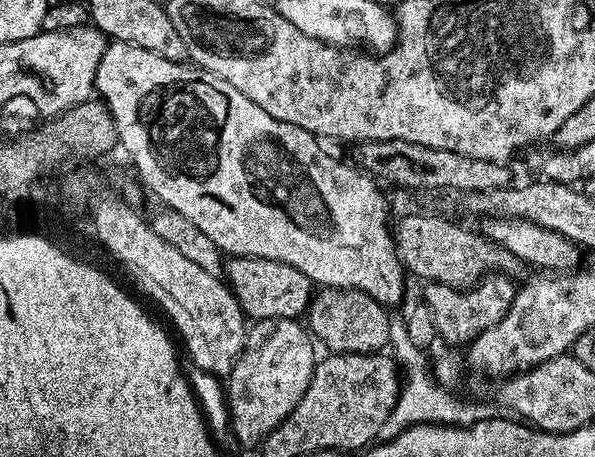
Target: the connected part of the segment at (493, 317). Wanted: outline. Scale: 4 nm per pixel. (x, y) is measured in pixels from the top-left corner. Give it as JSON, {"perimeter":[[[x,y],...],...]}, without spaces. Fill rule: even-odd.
{"perimeter":[[[492,272],[483,277],[472,288],[454,288],[445,284],[428,283],[423,292],[422,299],[433,310],[433,322],[437,325],[437,334],[442,343],[470,345],[489,326],[501,322],[513,306],[513,298],[517,291],[516,281],[501,272]]]}

